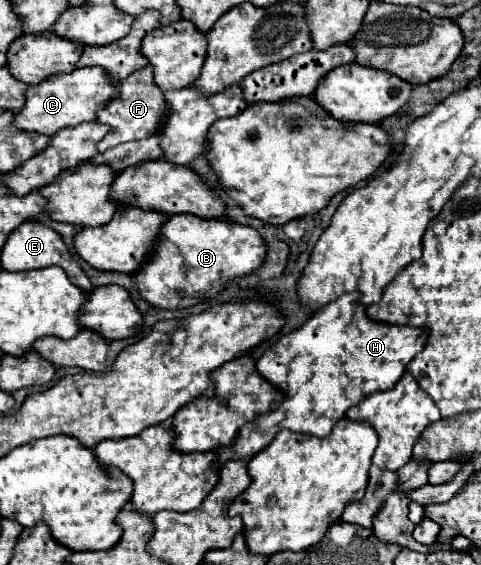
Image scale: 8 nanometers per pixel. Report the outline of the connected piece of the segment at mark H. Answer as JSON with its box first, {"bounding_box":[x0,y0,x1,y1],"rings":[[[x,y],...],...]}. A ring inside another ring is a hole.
{"bounding_box":[217,290,427,464],"rings":[[[359,290],[325,304],[301,328],[281,336],[257,360],[259,374],[285,392],[284,398],[277,410],[261,414],[247,424],[235,446],[219,448],[217,464],[261,452],[283,428],[319,438],[327,436],[351,406],[377,390],[387,390],[397,384],[413,356],[425,348],[427,334],[425,328],[369,320],[365,306],[361,306]]]}

